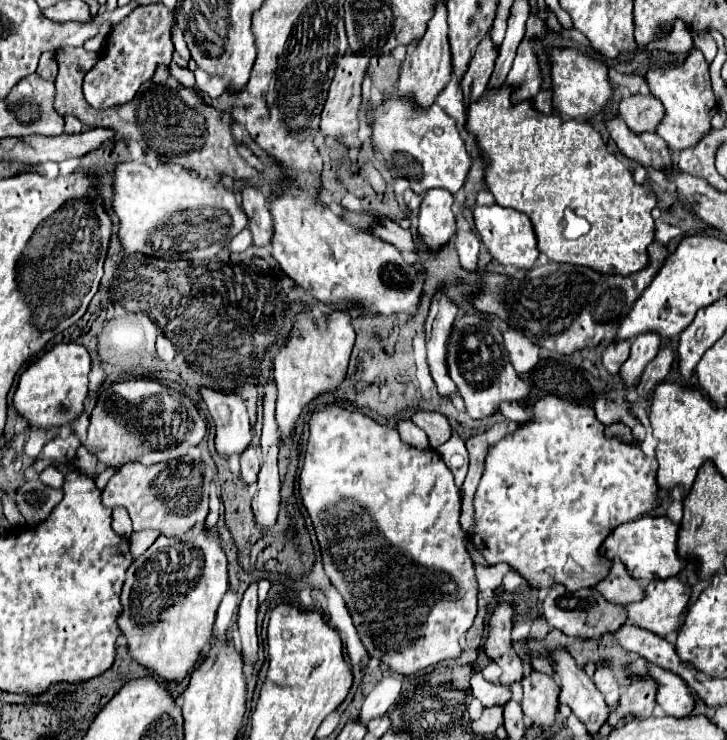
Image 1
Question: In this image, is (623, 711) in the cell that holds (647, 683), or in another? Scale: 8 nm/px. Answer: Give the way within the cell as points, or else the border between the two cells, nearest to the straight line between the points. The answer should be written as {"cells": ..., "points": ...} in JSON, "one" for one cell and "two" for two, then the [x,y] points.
{"cells":"one","points":[[639,699]]}

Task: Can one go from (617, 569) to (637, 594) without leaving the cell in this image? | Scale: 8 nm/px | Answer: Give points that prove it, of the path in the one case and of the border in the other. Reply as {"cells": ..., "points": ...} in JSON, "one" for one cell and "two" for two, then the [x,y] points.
{"cells":"one","points":[[627,581]]}

